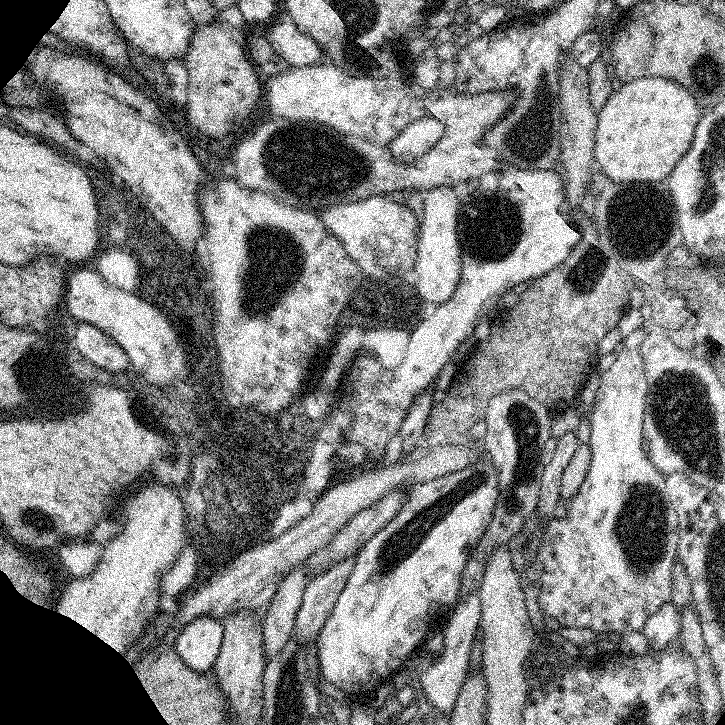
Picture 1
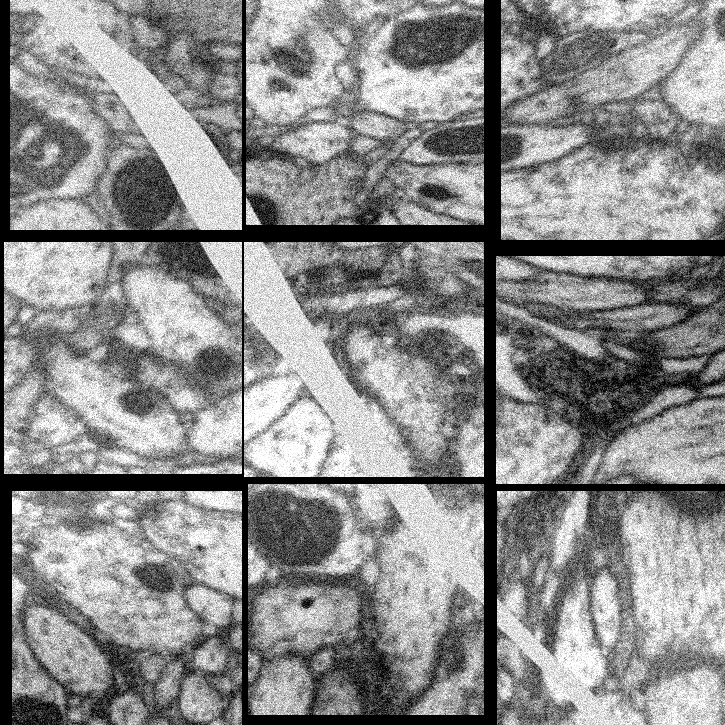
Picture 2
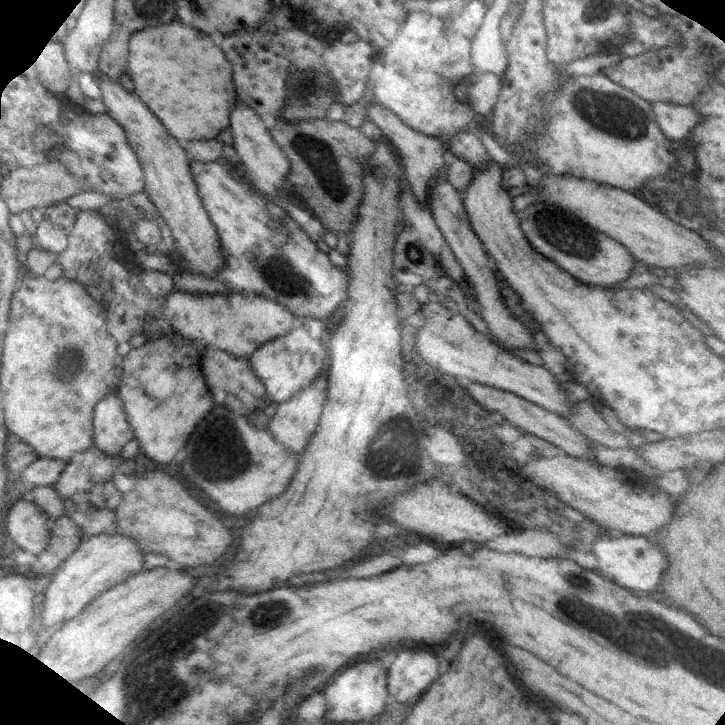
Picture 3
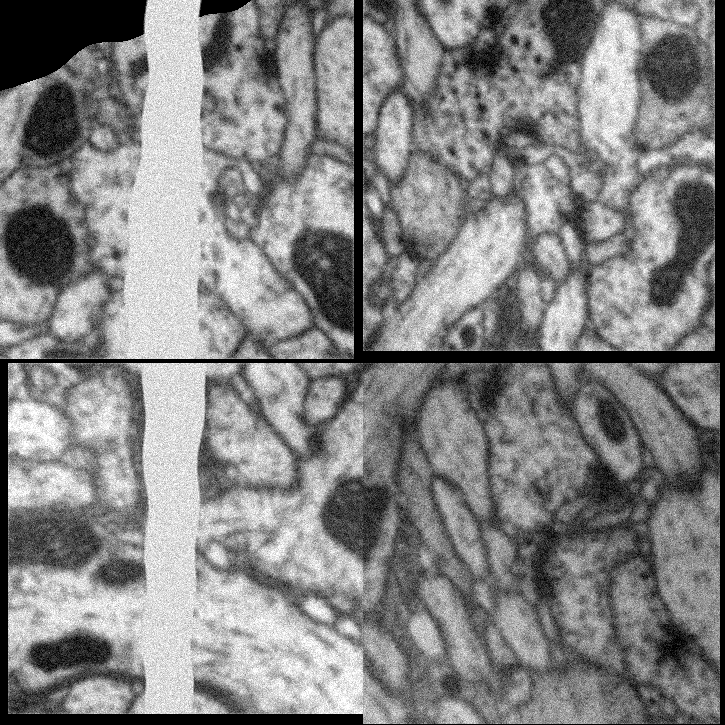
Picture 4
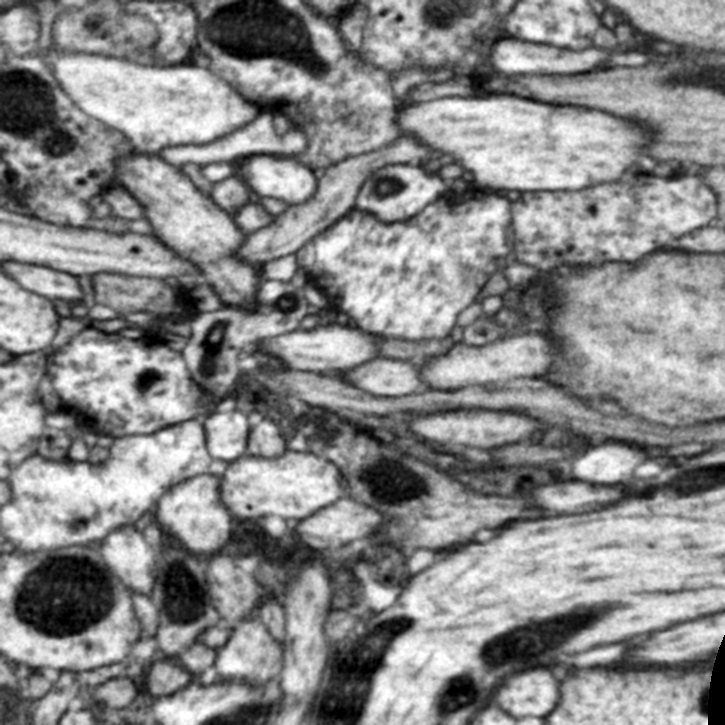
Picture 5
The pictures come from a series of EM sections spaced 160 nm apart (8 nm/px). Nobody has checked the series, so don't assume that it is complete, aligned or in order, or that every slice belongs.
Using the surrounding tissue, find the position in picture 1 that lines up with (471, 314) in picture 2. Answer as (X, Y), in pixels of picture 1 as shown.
(365, 427)

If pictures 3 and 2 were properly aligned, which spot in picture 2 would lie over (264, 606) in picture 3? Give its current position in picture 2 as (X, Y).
(447, 632)

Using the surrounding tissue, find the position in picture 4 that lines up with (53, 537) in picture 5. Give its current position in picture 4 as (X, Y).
(83, 209)

